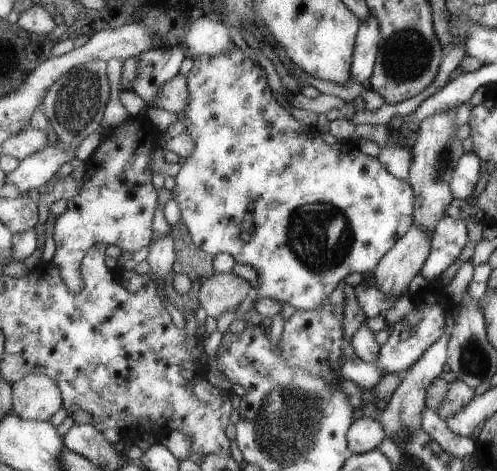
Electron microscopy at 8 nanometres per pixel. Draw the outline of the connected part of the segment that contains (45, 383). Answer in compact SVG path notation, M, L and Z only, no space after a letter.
M31 374L13 383L12 411L29 421L49 421L64 408L62 389L43 374Z

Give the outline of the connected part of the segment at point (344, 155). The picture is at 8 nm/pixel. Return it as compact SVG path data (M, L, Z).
M233 48L231 54L217 54L217 56L197 56L192 60L192 66L186 75L189 100L183 112L167 112L156 107L147 107L146 116L157 131L165 131L171 122L181 119L185 126L185 133L193 138L195 146L191 155L186 158L183 166L179 168L175 178L175 186L170 191L171 200L175 201L180 213L180 222L187 224L187 232L195 246L199 246L204 252L215 256L222 252L227 253L235 263L249 265L256 273L257 287L252 288L251 296L254 300L269 298L282 304L289 304L299 310L313 310L321 304L327 303L328 295L337 287L337 284L344 277L351 273L360 273L362 276L370 274L375 269L384 255L411 228L411 212L413 212L414 194L411 192L410 184L407 181L391 176L379 160L365 156L358 151L353 141L338 140L328 146L320 139L321 132L314 126L301 127L300 123L292 118L288 112L283 110L273 98L273 94L267 88L264 70L253 64L239 48Z

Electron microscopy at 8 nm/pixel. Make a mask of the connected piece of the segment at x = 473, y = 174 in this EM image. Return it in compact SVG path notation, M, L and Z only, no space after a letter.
M467 153L459 156L457 164L451 168L449 188L455 199L467 199L478 181L481 164L475 154Z

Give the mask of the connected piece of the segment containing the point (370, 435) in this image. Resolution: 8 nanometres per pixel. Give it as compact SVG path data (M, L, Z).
M362 416L359 420L353 420L351 427L346 431L346 444L352 455L373 450L383 440L385 432L383 426L371 418Z

